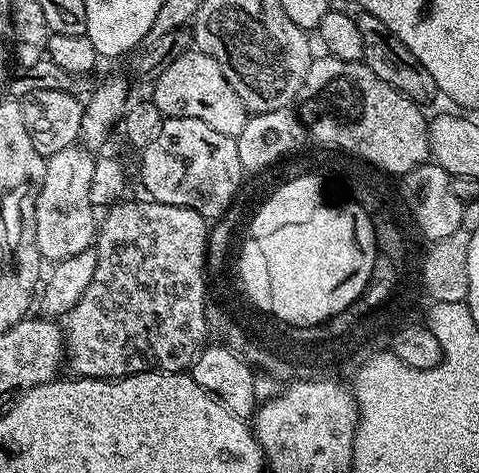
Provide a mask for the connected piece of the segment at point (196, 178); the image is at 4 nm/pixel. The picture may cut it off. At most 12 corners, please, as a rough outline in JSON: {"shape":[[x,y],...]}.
{"shape":[[165,118],[141,149],[153,200],[207,219],[244,180],[237,140]]}

